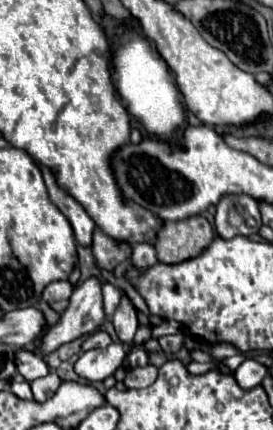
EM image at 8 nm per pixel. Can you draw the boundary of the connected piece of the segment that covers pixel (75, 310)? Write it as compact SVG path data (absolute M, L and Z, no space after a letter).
M88 279L74 289L68 309L62 313L60 321L44 333L40 345L32 347L32 353L48 357L58 347L98 331L104 319L106 315L102 309L102 285L98 279Z

